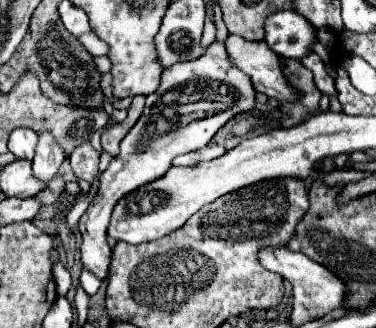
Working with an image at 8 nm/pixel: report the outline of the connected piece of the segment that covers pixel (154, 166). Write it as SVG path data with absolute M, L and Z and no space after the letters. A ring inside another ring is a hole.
M212 42L208 50L190 62L178 62L162 72L162 80L156 92L146 96L146 106L140 116L140 120L134 124L134 128L126 134L126 138L120 142L120 152L114 156L108 164L108 168L100 174L98 194L94 196L92 204L84 212L84 216L78 222L78 228L82 232L82 264L92 270L98 278L106 278L108 264L110 264L110 246L106 242L106 228L110 222L110 214L120 198L130 194L132 190L138 190L140 186L158 180L164 176L172 160L178 154L194 152L206 146L212 136L238 112L248 112L254 108L254 88L250 78L232 66L226 58L224 42ZM206 96L212 96L212 104L222 104L222 110L210 116L210 102ZM158 112L162 112L160 118L166 118L168 124L180 124L166 134L160 134L156 138L146 136L146 126L158 118Z

